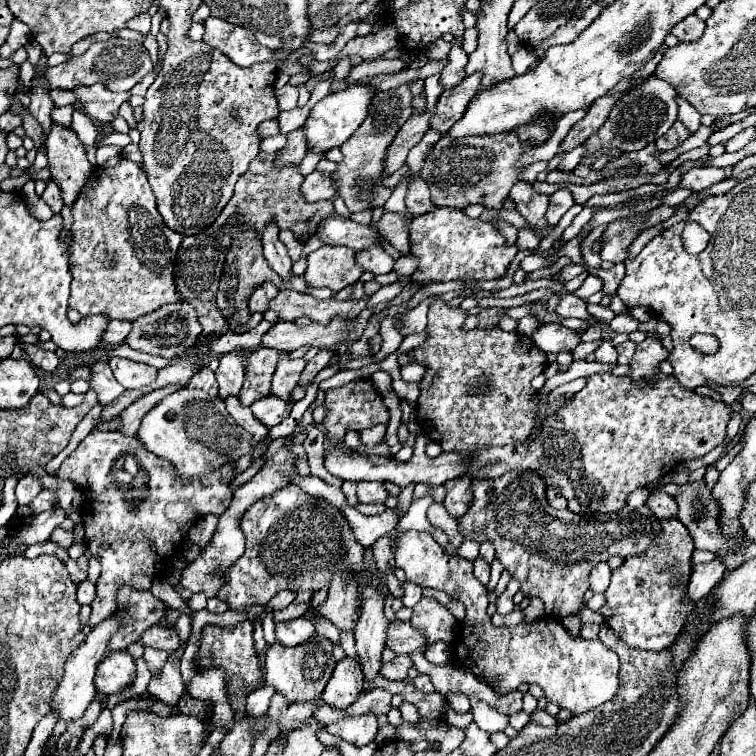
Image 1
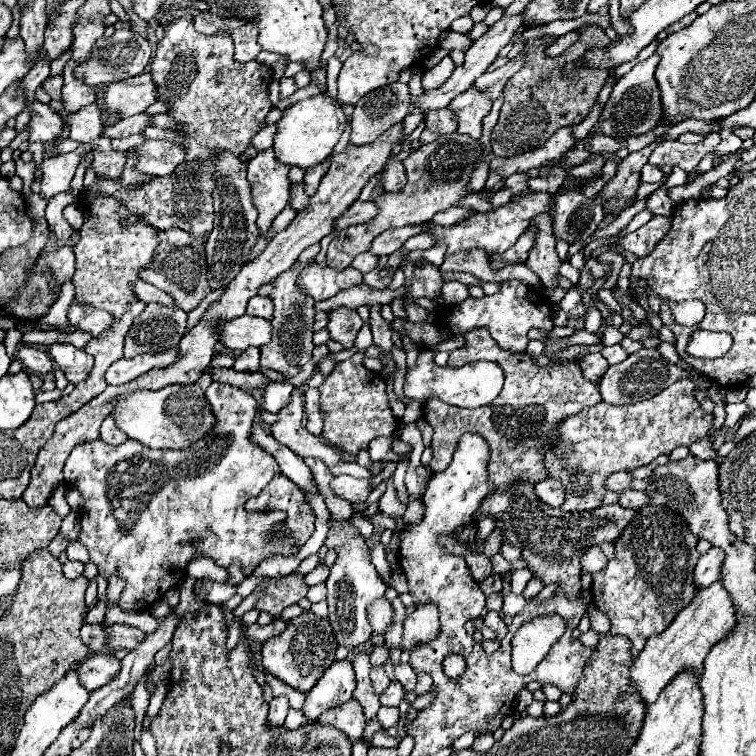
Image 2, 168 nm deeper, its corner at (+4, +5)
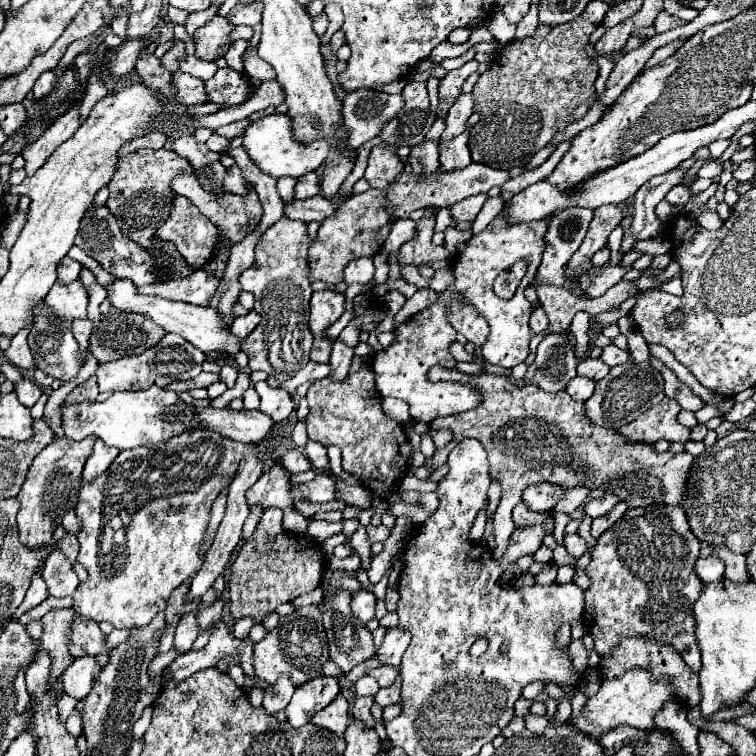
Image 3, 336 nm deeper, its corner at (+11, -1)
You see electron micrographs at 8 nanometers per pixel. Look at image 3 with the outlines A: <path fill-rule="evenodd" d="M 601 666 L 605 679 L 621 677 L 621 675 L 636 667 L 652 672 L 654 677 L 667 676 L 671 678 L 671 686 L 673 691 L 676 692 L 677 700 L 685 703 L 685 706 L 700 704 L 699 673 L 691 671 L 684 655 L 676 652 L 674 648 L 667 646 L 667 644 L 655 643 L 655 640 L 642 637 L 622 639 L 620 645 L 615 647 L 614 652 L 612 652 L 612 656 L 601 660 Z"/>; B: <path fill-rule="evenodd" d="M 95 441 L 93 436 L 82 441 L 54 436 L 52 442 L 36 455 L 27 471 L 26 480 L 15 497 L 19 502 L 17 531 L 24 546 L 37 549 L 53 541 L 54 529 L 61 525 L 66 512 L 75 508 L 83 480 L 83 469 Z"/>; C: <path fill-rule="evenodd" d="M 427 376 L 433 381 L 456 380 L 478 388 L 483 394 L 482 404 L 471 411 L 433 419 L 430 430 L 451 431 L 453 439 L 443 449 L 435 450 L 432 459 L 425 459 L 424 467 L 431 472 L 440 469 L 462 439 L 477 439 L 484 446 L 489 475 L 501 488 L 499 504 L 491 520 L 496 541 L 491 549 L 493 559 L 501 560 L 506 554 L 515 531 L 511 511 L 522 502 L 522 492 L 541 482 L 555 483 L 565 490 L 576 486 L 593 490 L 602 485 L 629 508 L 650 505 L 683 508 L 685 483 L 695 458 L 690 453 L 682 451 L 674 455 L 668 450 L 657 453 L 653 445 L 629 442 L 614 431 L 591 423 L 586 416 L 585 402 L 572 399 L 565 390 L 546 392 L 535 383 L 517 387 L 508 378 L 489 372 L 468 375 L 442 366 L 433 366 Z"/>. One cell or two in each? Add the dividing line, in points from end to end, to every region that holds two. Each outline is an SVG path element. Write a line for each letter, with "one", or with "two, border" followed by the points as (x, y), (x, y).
A: one
B: one
C: one

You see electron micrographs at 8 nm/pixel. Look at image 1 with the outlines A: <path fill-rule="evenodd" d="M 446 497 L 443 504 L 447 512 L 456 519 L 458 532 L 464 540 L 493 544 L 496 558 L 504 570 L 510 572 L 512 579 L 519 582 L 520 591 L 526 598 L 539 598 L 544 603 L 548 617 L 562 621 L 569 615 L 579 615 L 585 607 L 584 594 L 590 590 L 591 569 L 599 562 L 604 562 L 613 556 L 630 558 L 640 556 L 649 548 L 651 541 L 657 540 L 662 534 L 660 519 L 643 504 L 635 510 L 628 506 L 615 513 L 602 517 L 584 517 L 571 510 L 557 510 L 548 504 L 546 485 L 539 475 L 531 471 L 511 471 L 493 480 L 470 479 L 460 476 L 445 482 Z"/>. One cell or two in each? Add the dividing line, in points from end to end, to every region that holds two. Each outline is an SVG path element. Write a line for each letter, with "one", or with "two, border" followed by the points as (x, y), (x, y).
A: two, border (471, 479), (469, 483), (470, 502), (456, 519)

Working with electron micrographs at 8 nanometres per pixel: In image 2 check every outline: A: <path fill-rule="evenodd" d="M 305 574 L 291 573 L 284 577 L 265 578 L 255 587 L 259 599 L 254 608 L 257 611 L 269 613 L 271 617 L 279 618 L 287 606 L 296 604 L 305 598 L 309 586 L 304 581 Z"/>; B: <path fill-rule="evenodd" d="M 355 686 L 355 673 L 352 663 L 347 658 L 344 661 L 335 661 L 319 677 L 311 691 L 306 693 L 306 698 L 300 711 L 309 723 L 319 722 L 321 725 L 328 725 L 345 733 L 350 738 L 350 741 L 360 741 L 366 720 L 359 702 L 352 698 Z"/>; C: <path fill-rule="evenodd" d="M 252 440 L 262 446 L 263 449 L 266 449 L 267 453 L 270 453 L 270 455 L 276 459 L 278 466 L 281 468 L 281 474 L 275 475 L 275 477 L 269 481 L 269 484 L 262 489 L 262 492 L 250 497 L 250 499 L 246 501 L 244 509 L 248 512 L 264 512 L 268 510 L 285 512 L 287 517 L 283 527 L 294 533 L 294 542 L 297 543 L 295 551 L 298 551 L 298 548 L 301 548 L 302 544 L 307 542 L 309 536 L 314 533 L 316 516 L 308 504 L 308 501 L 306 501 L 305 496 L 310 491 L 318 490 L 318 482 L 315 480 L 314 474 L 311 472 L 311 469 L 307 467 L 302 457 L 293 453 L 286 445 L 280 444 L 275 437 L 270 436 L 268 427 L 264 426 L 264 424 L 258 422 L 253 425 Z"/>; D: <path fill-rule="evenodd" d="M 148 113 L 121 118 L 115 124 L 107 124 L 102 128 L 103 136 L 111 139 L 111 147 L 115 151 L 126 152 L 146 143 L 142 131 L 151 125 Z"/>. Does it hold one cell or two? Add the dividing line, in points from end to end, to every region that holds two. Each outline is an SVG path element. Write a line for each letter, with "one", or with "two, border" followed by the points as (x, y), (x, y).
A: one
B: two, border (351, 698), (341, 704), (332, 705), (317, 721)
C: two, border (281, 474), (285, 475), (304, 496)
D: two, border (141, 133), (134, 133), (125, 137), (115, 137), (111, 140)

